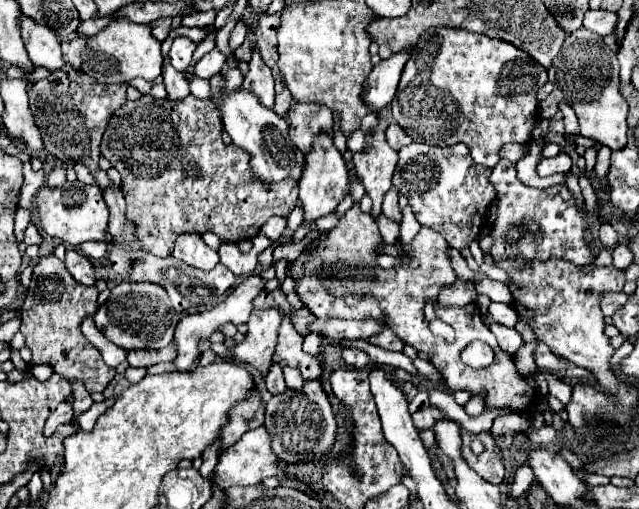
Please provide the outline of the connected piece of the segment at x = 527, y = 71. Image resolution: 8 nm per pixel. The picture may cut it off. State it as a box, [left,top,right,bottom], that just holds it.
[390,28,548,168]

